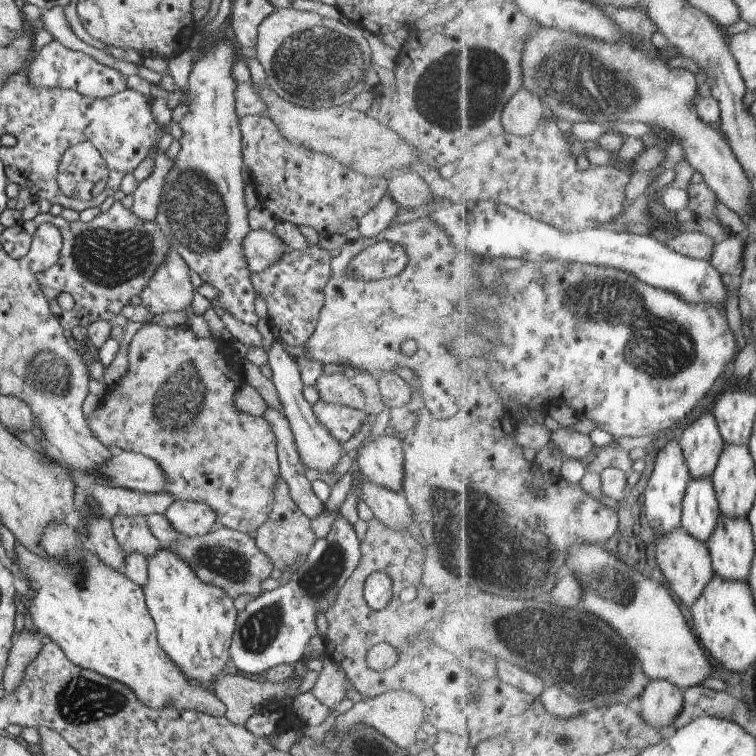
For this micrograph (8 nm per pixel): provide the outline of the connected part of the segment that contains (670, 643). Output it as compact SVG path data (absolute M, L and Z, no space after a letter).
M582 540L569 551L571 558L567 560L565 569L575 572L575 576L579 576L586 586L582 606L611 624L625 638L629 648L641 660L650 680L667 680L683 690L689 690L701 686L706 678L713 678L713 666L705 650L699 646L687 618L663 583L623 564L619 556L611 554L611 544Z

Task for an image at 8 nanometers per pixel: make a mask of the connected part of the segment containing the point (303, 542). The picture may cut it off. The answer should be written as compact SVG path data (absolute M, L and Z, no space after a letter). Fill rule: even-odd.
M278 475L277 482L273 486L273 506L271 512L267 516L267 520L255 530L253 538L257 548L269 558L272 565L280 566L280 568L290 570L291 564L296 559L305 555L311 550L311 546L315 542L315 536L310 528L310 520L303 516L303 512L295 506L295 502L289 496L287 484Z

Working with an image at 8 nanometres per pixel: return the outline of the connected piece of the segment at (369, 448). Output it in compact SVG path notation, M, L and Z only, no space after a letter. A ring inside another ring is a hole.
M375 436L357 448L357 468L365 481L401 494L403 486L403 452L395 437Z

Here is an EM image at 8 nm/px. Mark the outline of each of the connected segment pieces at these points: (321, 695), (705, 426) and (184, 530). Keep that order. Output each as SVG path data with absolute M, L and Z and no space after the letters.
M322 655L322 671L318 673L317 678L313 684L313 687L309 688L313 698L321 704L334 708L343 698L346 696L348 690L353 689L351 682L347 680L347 676L343 674L343 670L337 666L333 660L330 660L328 656Z
M713 410L699 414L696 420L687 421L681 435L681 445L692 478L712 478L718 468L723 444L725 440Z
M177 500L163 512L167 522L187 537L198 537L216 527L217 516L207 504Z

